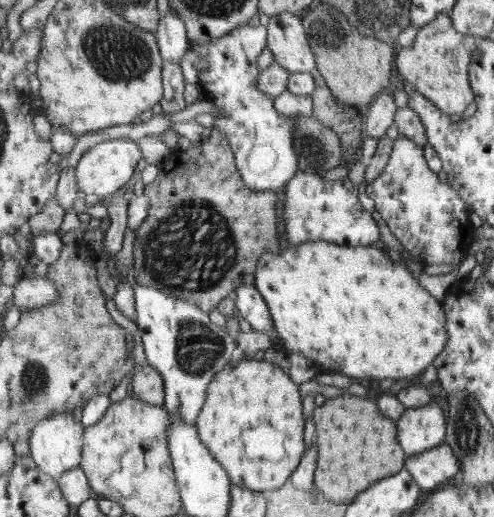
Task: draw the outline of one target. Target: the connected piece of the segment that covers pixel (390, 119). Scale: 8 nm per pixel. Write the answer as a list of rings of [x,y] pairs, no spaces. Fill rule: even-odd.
[[[380,93],[376,101],[367,109],[365,122],[367,135],[379,139],[386,136],[386,131],[395,123],[398,111],[394,93]]]

